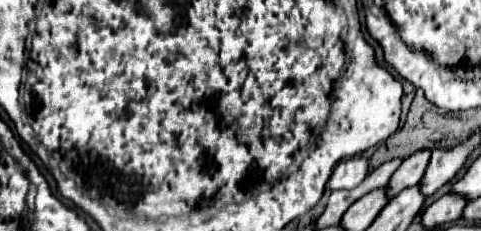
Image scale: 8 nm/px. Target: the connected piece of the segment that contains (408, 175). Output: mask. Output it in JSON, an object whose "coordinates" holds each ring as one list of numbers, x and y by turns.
{"coordinates":[[420,150,410,158,406,158,400,164,400,168,392,174,392,180,386,184,386,188,392,188,392,196,396,196,396,192,402,192,404,188,412,188,412,184,418,184,426,170,428,160,430,160,430,150]]}

